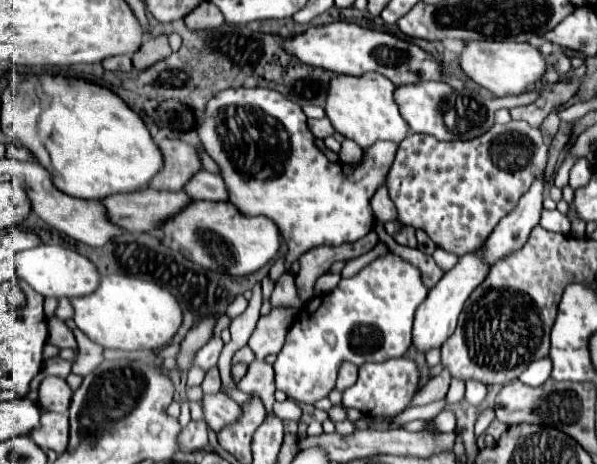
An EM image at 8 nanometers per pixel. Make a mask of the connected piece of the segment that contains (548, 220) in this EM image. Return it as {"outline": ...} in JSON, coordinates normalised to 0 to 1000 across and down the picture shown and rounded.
{"outline":[[[911,453],[905,470],[905,487],[921,496],[921,500],[938,500],[938,504],[955,504],[955,478],[945,461],[935,453]]]}

